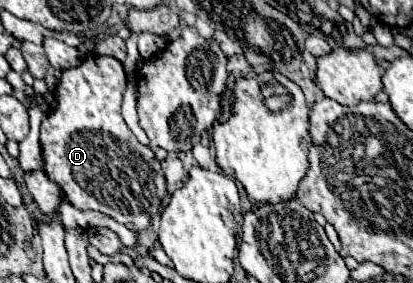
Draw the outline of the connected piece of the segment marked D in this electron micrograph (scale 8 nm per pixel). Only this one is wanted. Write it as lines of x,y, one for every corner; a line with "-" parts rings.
88,55
78,67
70,67
62,73
60,83
54,89
56,107
42,123
40,143
44,155
44,173
50,181
58,183
64,191
64,199
80,211
100,211
114,221
126,225
130,231
144,231
152,217
160,211
166,195
166,179
154,151
142,145
122,119
122,95
126,89
126,73
118,59
108,55

